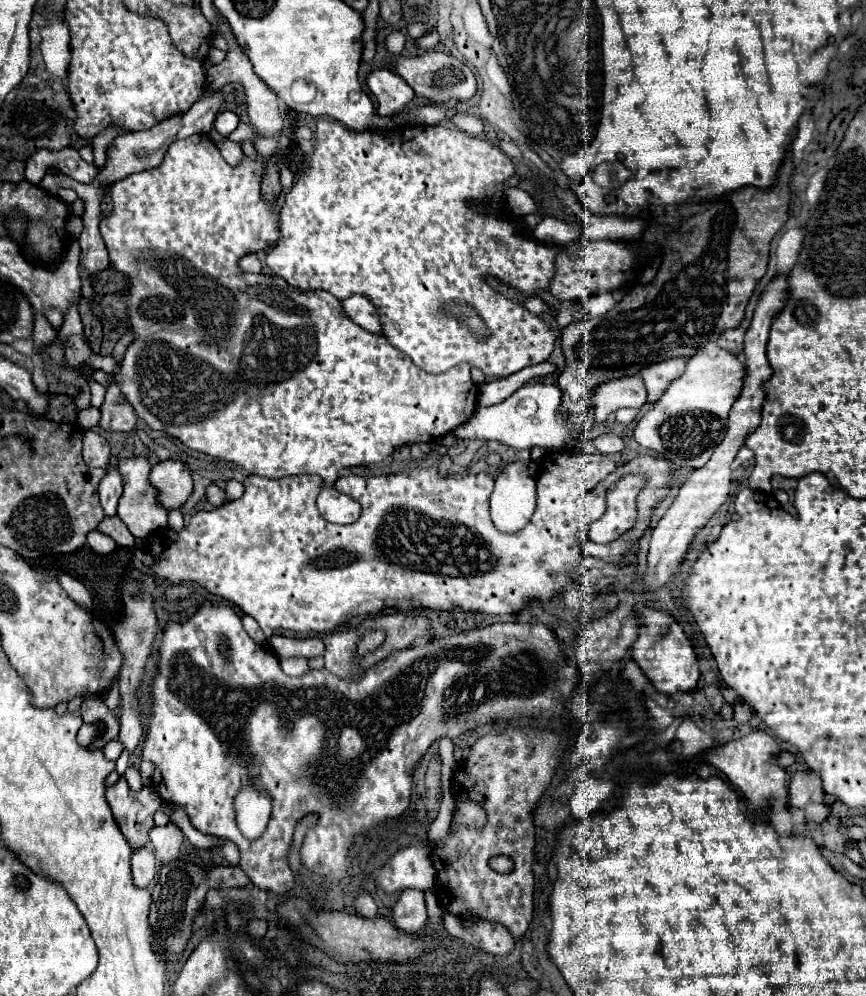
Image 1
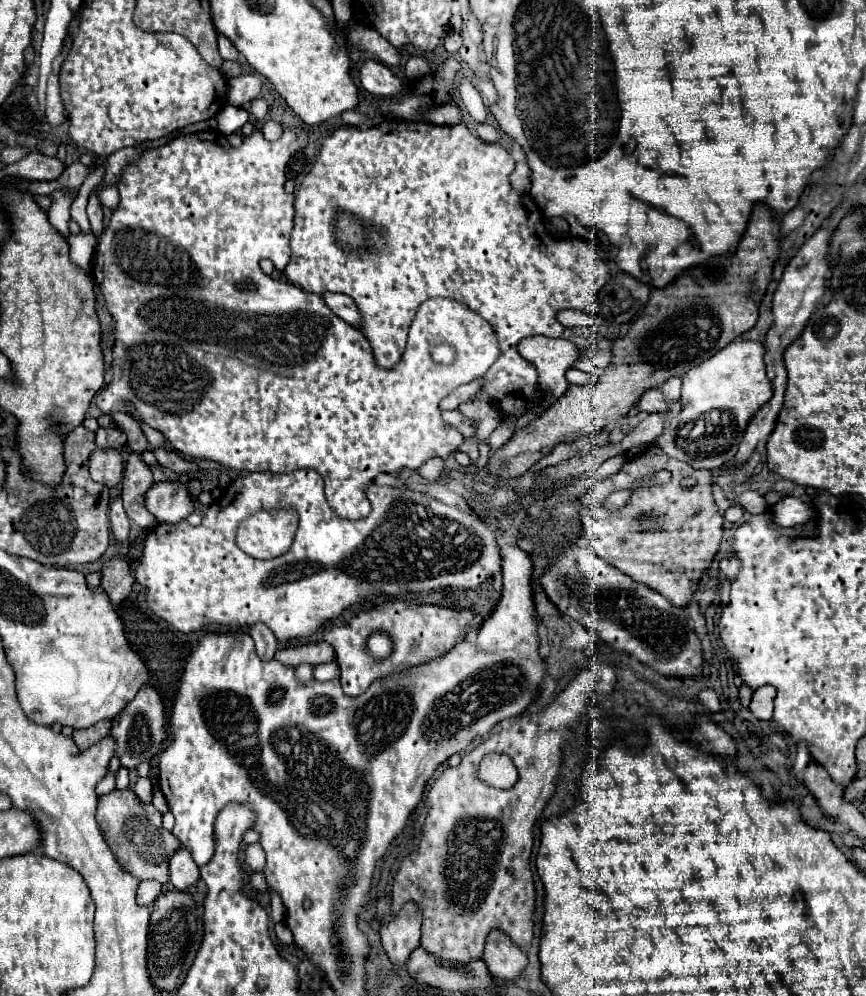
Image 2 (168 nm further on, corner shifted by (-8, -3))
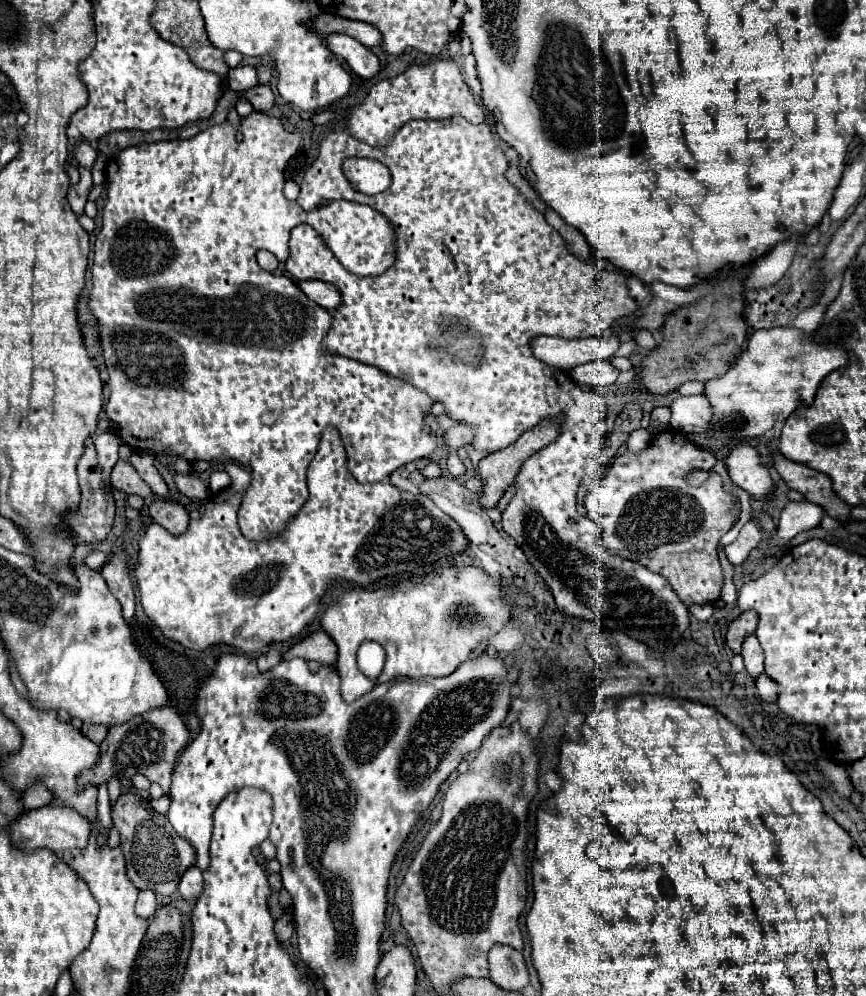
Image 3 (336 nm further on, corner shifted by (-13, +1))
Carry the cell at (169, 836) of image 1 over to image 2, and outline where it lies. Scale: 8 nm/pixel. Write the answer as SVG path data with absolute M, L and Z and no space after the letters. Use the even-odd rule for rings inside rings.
M180 848L172 860L170 860L170 884L184 892L188 890L190 886L194 886L200 878L200 872L198 872L198 866L194 864L190 852L186 848Z

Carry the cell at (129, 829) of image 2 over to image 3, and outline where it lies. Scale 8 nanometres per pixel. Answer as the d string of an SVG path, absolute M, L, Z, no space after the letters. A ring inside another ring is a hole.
M125 790L117 798L111 808L113 826L121 834L119 848L127 860L129 878L135 882L139 890L155 890L159 894L171 896L177 890L181 874L195 864L195 850L189 842L185 842L169 824L167 816L153 812L149 808L149 800L137 794L135 790Z

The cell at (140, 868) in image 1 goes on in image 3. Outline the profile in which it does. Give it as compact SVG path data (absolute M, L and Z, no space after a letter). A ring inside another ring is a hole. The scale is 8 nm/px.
M141 890L141 892L139 892L139 898L137 898L137 908L135 908L135 912L137 912L139 916L143 916L143 918L149 918L151 914L155 914L155 910L157 910L157 900L155 900L155 896L157 896L157 892L153 892L153 890Z

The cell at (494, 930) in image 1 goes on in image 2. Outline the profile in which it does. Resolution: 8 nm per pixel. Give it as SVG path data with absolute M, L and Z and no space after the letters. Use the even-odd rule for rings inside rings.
M492 930L492 934L488 936L482 960L488 972L494 978L502 978L502 980L518 980L528 964L526 954L520 948L516 948L512 940L508 940L508 936L504 936L498 930Z

